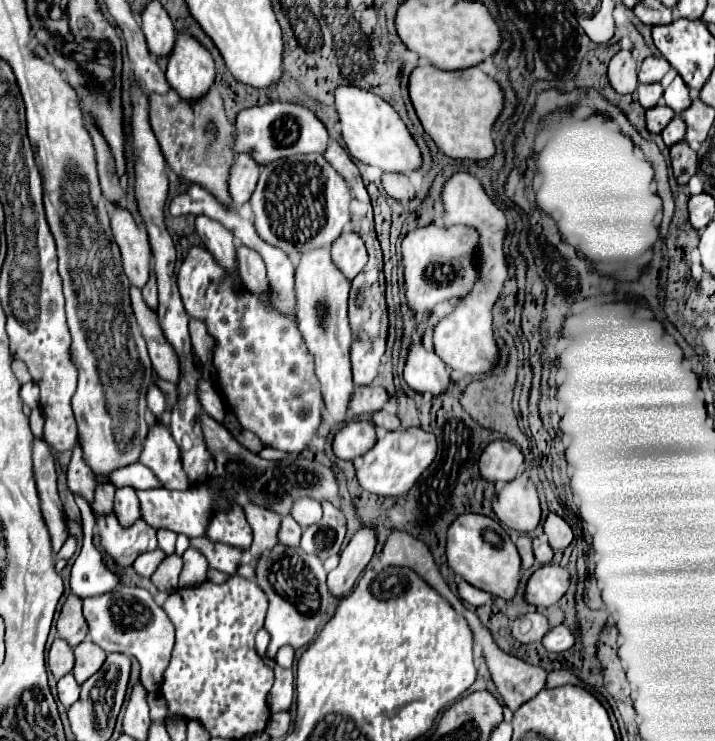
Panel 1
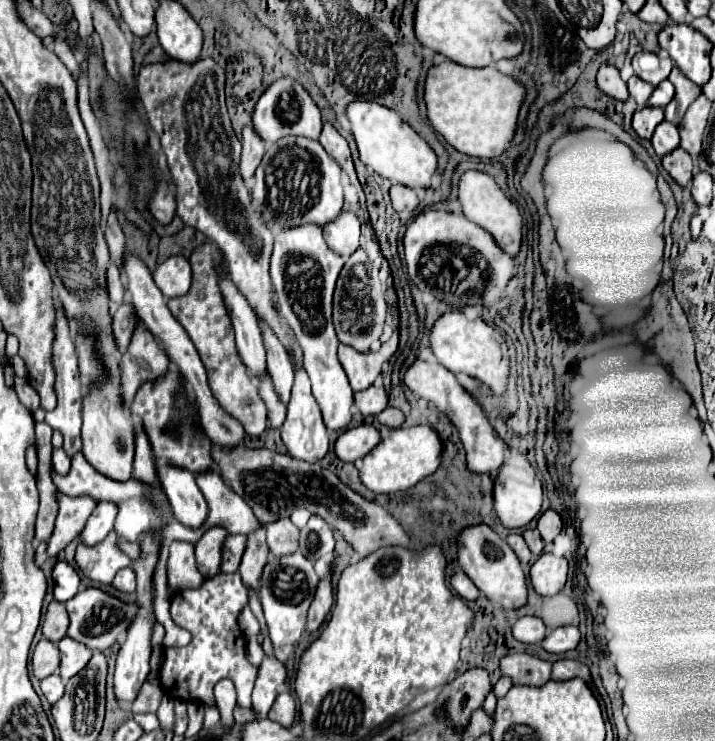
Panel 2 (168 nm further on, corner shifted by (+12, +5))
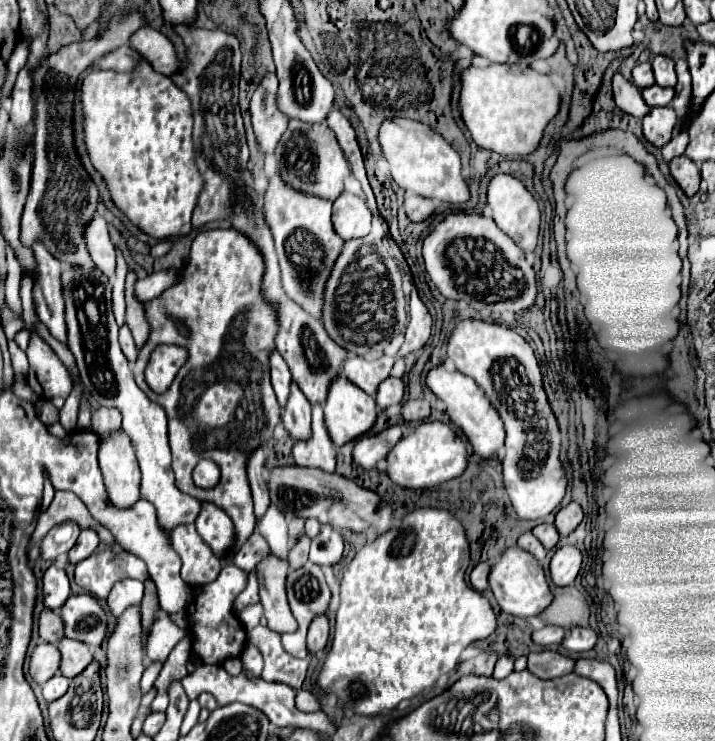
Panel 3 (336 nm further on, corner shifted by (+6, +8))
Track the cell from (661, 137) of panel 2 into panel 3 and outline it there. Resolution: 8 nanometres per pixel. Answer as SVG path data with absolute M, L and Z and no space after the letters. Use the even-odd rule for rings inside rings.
M678 130L674 136L672 136L672 140L662 148L662 158L666 160L666 162L670 162L672 158L676 158L676 156L682 156L684 154L684 150L686 150L686 146L688 146L688 132L684 130Z

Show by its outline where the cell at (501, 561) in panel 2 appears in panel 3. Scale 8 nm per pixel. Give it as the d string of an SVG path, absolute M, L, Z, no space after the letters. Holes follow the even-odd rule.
M508 548L494 564L492 572L490 572L490 588L494 592L494 598L498 602L498 606L512 616L518 618L530 618L530 616L540 616L554 600L554 594L550 590L548 578L544 574L544 568L540 566L538 560L534 560L534 556L526 554L524 550L516 548Z

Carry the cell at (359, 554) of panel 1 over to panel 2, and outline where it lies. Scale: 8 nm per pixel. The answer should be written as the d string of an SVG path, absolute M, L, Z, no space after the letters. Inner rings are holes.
M330 567L328 575L320 579L316 595L314 595L314 601L310 605L308 625L306 625L308 631L316 631L322 625L322 621L326 619L326 613L332 607L332 601L334 601L334 587L332 587L332 567Z

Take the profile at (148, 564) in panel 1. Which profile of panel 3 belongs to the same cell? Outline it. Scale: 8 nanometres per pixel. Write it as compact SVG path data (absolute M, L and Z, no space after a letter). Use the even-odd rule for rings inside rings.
M124 579L114 584L106 604L114 616L120 616L130 604L140 604L144 596L144 584L136 579Z

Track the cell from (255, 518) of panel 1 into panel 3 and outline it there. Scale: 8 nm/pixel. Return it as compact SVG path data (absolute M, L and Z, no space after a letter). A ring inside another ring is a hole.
M276 556L264 558L258 566L260 578L260 598L264 606L264 616L268 620L268 628L278 634L296 632L298 624L290 612L288 598L286 598L286 576L288 576L288 562L278 560Z

